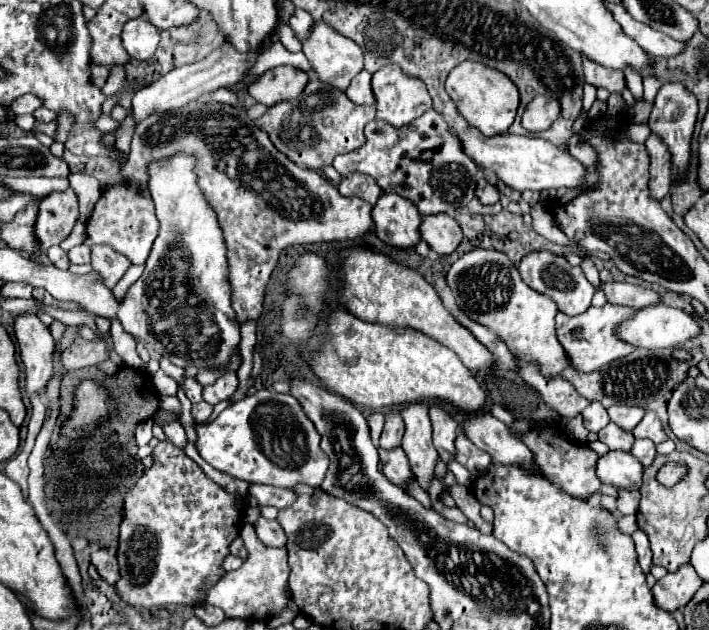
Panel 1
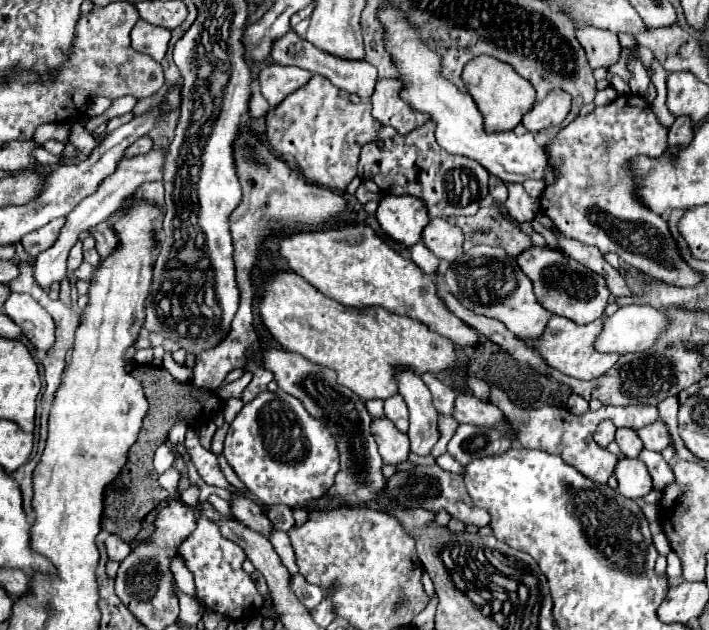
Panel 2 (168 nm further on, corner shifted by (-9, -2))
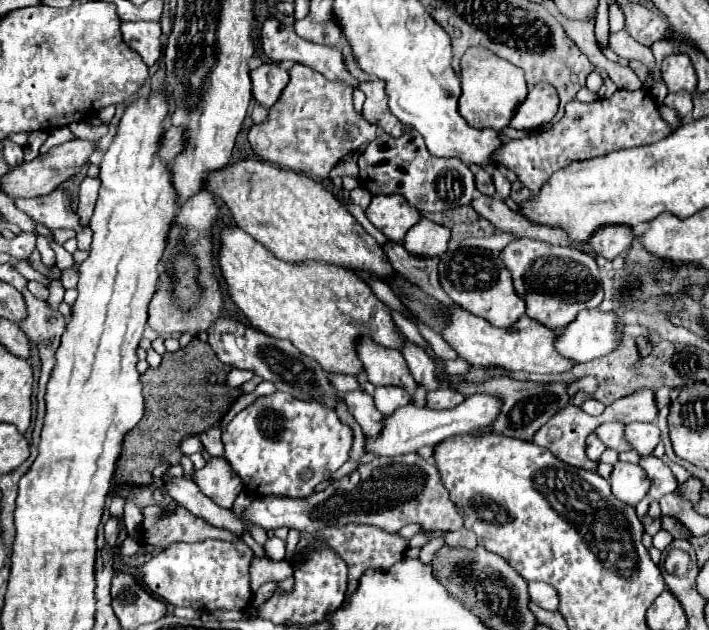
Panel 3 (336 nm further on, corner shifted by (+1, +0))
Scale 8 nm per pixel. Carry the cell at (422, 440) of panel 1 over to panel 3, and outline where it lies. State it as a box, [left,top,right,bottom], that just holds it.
[358,341,418,403]

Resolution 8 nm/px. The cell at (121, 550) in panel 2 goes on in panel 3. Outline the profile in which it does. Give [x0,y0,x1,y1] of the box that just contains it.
[104,517,118,545]

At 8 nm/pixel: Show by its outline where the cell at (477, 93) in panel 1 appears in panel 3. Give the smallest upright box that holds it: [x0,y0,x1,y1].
[460,47,528,131]

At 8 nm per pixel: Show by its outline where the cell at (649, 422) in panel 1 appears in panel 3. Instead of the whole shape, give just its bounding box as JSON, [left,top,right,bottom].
[626,423,660,455]

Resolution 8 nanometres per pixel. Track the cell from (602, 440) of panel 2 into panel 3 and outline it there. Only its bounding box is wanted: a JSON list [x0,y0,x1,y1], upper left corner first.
[586,433,606,461]

